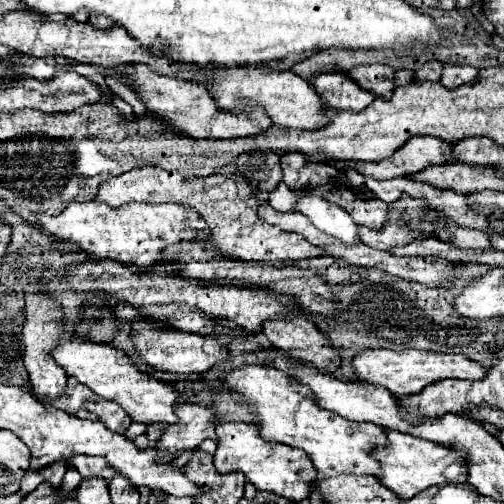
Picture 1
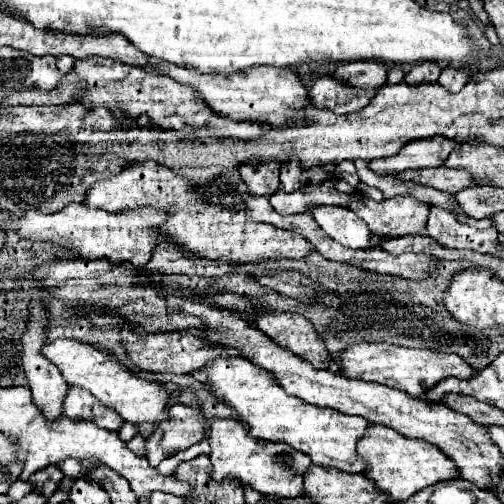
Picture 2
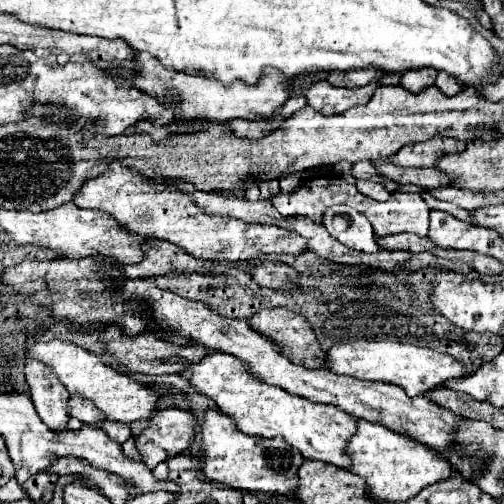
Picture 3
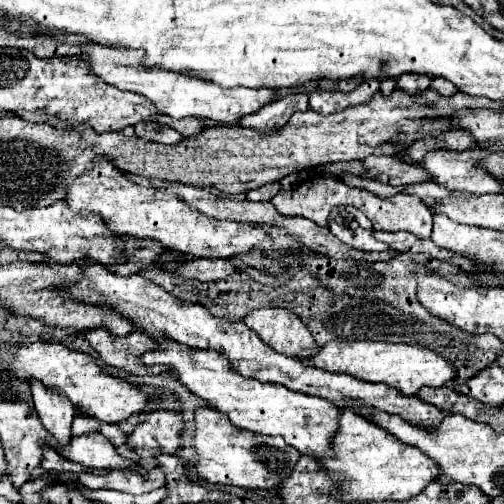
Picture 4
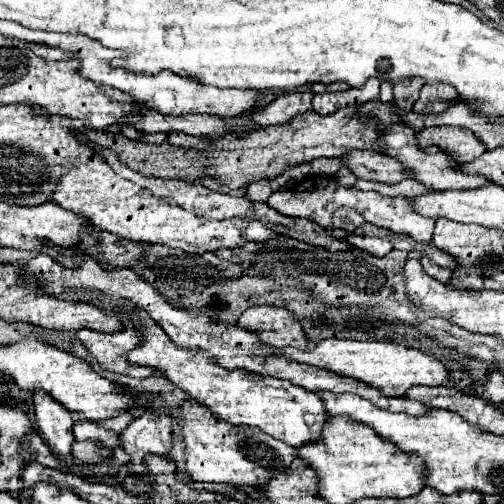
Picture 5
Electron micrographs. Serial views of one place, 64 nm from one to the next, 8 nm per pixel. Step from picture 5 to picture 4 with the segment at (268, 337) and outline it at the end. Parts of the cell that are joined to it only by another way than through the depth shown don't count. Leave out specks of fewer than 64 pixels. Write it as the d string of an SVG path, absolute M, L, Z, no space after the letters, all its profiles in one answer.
M260 308L252 310L242 322L284 356L304 360L316 356L316 350L320 350L308 326L292 310Z

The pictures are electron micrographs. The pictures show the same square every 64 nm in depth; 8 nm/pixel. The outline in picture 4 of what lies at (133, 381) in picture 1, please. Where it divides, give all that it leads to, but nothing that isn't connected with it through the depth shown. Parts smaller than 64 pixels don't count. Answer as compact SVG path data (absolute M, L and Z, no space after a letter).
M34 342L22 346L14 358L14 372L20 380L40 380L48 388L60 388L74 408L84 408L90 416L104 422L122 422L132 414L142 414L148 404L148 394L128 380L106 374L92 356L72 350L60 342Z

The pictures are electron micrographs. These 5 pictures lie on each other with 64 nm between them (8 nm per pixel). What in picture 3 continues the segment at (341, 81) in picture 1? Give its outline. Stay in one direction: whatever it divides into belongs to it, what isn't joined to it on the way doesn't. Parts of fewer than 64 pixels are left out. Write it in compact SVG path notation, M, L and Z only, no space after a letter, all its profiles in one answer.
M326 80L312 84L312 88L306 92L308 104L324 114L340 114L348 108L354 108L358 104L368 104L378 84L368 84L362 88L336 88L328 84Z

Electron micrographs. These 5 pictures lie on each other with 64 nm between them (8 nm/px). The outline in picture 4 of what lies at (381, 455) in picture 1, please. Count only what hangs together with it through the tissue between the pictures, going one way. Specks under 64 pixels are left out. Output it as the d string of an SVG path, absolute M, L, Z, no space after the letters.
M344 410L340 418L340 430L332 440L334 458L320 458L318 462L332 472L340 472L348 476L342 482L340 492L332 492L334 498L346 502L372 502L372 500L408 500L422 492L436 476L440 476L440 468L424 456L418 448L408 448L408 444L400 444L394 436L388 436L382 428L376 428L370 420Z

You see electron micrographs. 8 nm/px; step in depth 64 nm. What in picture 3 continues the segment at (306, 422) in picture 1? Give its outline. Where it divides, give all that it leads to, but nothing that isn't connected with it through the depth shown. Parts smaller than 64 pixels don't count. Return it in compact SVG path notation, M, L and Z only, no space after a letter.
M222 352L202 358L192 370L184 372L192 386L212 398L224 414L228 414L242 432L262 438L282 438L286 444L300 450L304 458L320 460L348 470L348 440L356 432L356 416L340 412L328 404L314 404L300 396L292 396L282 388L264 384L260 378L248 372L248 366L236 358Z

